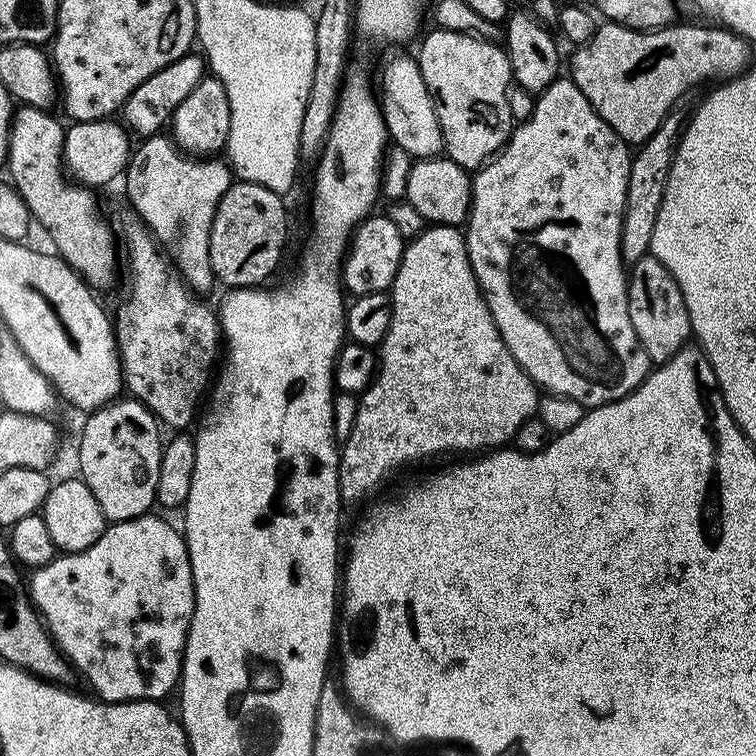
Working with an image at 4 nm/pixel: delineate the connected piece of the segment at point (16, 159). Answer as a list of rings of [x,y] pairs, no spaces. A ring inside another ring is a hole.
[[[21,105],[14,113],[12,118],[12,125],[9,128],[8,135],[8,154],[7,158],[4,161],[5,167],[8,167],[8,172],[10,176],[8,176],[9,181],[13,184],[17,193],[24,200],[31,217],[48,232],[54,246],[53,249],[55,253],[60,256],[62,260],[64,260],[72,269],[74,269],[77,273],[79,273],[80,277],[89,287],[93,289],[99,290],[99,288],[108,287],[114,280],[114,276],[116,274],[116,248],[118,252],[118,242],[116,239],[115,231],[113,227],[108,223],[106,224],[105,220],[102,218],[99,210],[98,210],[98,202],[95,198],[96,194],[85,185],[78,185],[74,182],[71,182],[64,173],[63,170],[63,152],[64,152],[64,134],[66,131],[65,125],[60,124],[54,117],[49,115],[50,112],[41,108],[34,108],[28,105]]]

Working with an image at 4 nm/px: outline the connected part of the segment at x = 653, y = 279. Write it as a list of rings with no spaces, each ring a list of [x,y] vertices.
[[[651,254],[640,257],[631,263],[628,277],[628,309],[630,323],[634,326],[634,334],[638,334],[638,342],[642,342],[642,350],[652,360],[653,365],[665,364],[678,350],[689,343],[692,336],[690,314],[686,310],[686,298],[682,298],[682,290],[678,290],[678,282],[674,282],[674,274],[658,262]]]

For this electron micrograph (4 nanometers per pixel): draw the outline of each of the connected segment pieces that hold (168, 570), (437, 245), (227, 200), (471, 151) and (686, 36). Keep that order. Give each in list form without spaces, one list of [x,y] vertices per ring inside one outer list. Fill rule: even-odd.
[[[156,514],[139,516],[133,520],[118,520],[109,523],[104,533],[98,537],[93,544],[81,552],[65,552],[58,554],[48,564],[43,564],[31,573],[32,576],[26,580],[26,595],[32,601],[33,608],[40,613],[41,620],[48,630],[52,641],[59,648],[61,654],[73,669],[76,668],[84,675],[84,680],[93,688],[99,699],[109,704],[121,704],[127,700],[155,700],[157,702],[167,701],[167,696],[177,691],[180,683],[180,668],[184,664],[184,647],[188,637],[188,627],[192,621],[192,611],[196,605],[194,594],[194,578],[192,567],[188,557],[188,543],[184,541],[179,527],[171,528],[164,520],[159,520]]]
[[[433,223],[425,232],[420,232],[416,237],[409,239],[404,246],[404,257],[398,266],[398,274],[394,278],[390,295],[392,298],[392,313],[390,326],[386,330],[384,339],[378,345],[378,367],[372,383],[359,393],[356,401],[356,417],[353,430],[348,440],[343,441],[340,448],[340,499],[345,505],[360,504],[363,500],[371,501],[376,491],[391,478],[395,472],[424,460],[427,456],[444,456],[447,452],[468,452],[464,454],[480,454],[485,450],[495,450],[513,443],[512,439],[520,432],[520,427],[528,419],[537,415],[537,405],[542,396],[538,385],[534,383],[522,370],[522,366],[510,354],[498,326],[488,309],[480,287],[476,281],[474,270],[470,266],[468,257],[468,242],[465,233],[454,224]]]
[[[233,181],[217,205],[209,256],[215,279],[226,288],[250,288],[263,285],[278,266],[288,234],[285,200],[279,193],[257,183]]]
[[[445,28],[432,30],[422,40],[418,55],[420,73],[436,101],[447,159],[459,168],[479,170],[508,143],[514,127],[508,105],[508,87],[511,89],[514,84],[508,53],[499,43]]]
[[[677,22],[671,27],[640,31],[620,24],[601,23],[595,34],[575,49],[570,78],[578,86],[578,90],[586,94],[590,106],[594,106],[606,126],[616,131],[628,145],[641,146],[655,134],[668,111],[676,103],[683,101],[695,84],[704,84],[707,80],[735,78],[749,67],[749,41],[723,26],[710,27],[714,28],[707,28],[704,24]]]

